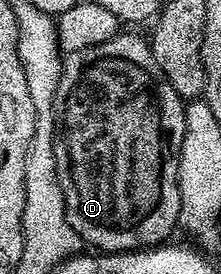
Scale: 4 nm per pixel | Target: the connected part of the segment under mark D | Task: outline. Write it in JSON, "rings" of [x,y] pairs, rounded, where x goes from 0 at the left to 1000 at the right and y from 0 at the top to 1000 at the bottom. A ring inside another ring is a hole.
{"rings":[[[548,117],[520,124],[480,161],[425,161],[425,175],[371,175],[371,190],[335,190],[285,215],[271,248],[271,288],[235,383],[235,536],[244,540],[244,599],[253,657],[271,668],[271,701],[290,715],[290,766],[308,777],[308,814],[335,847],[362,858],[403,901],[452,920],[557,927],[570,912],[643,912],[719,898],[778,854],[778,836],[814,810],[814,529],[842,482],[833,409],[842,372],[774,318],[769,292],[738,270],[733,248],[701,226],[674,157],[615,124]]]}

